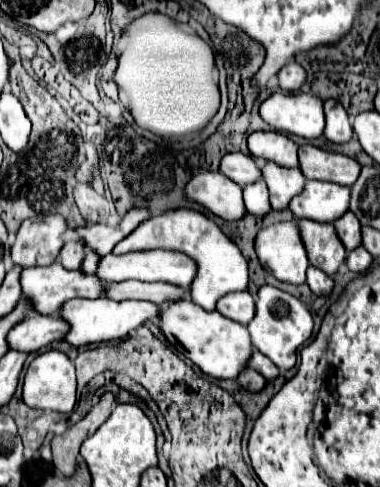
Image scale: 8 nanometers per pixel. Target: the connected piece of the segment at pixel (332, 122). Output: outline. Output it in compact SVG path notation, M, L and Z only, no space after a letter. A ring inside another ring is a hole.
M325 99L325 139L329 139L331 143L347 143L353 137L353 129L351 123L347 119L347 111L343 109L343 105L337 99Z

